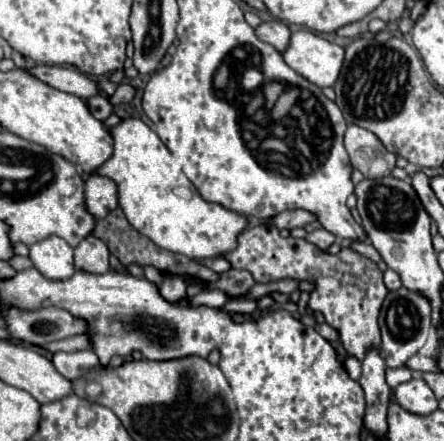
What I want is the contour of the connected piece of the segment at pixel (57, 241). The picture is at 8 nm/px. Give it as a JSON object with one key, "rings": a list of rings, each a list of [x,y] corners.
{"rings":[[[57,235],[29,247],[29,259],[47,279],[67,279],[75,273],[73,249]]]}

